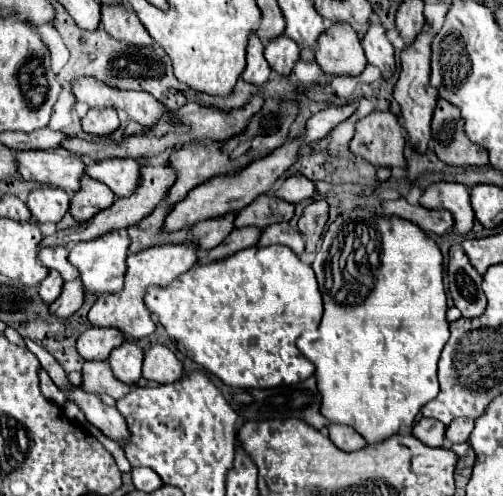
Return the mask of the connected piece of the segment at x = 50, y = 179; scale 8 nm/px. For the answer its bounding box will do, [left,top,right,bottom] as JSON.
[16,152,86,192]

